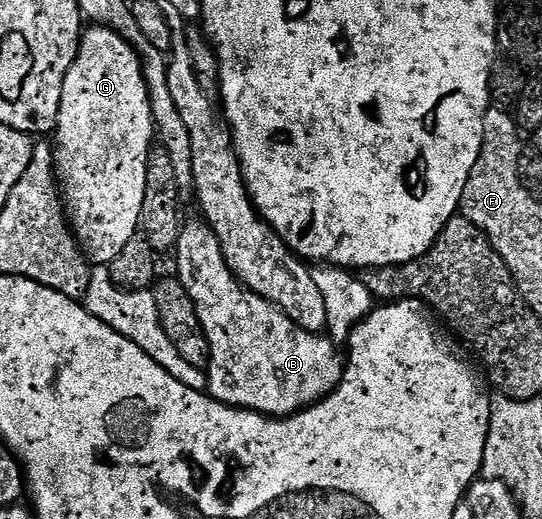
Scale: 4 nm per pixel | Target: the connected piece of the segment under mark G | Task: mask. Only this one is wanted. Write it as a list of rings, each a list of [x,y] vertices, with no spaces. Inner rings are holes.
[[[95,24],[82,35],[79,43],[79,54],[73,60],[73,64],[65,76],[65,84],[61,92],[59,125],[56,126],[53,131],[53,139],[54,138],[56,142],[54,142],[53,146],[53,153],[55,155],[55,176],[57,185],[61,191],[61,197],[71,232],[74,234],[75,241],[78,242],[80,250],[87,255],[92,263],[110,264],[117,256],[121,256],[121,248],[125,248],[125,244],[129,244],[129,240],[133,240],[133,236],[140,229],[143,205],[145,204],[145,168],[147,167],[147,157],[157,138],[155,117],[151,111],[151,105],[149,104],[147,81],[143,75],[143,64],[139,60],[139,53],[136,52],[116,30],[110,30],[108,26]]]

